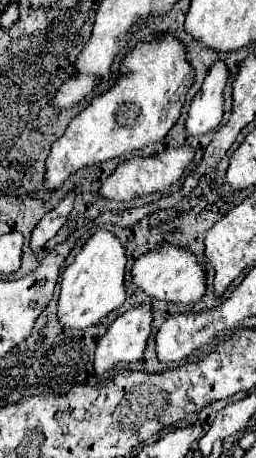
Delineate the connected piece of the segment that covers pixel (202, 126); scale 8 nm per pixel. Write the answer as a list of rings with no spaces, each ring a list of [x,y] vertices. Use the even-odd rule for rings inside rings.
[[[216,61],[210,67],[210,73],[204,79],[202,89],[194,95],[188,117],[186,117],[186,131],[192,137],[204,135],[208,131],[214,131],[224,115],[224,99],[222,91],[228,79],[228,69],[222,61]]]

